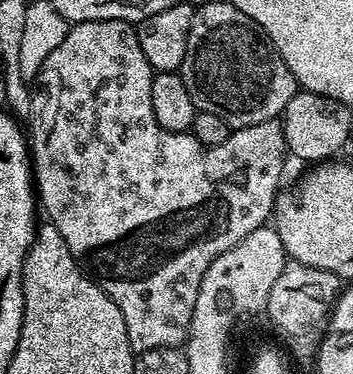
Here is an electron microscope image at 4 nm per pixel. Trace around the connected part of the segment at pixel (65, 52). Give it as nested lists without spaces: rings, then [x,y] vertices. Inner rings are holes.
[[[108,19],[107,21],[80,21],[71,24],[64,35],[64,43],[60,43],[60,47],[56,47],[56,51],[52,51],[52,55],[48,55],[48,59],[44,59],[44,63],[40,67],[40,71],[34,76],[30,98],[32,99],[32,111],[28,118],[28,145],[32,150],[32,176],[36,186],[36,197],[46,208],[49,224],[56,227],[56,231],[60,231],[60,235],[64,235],[64,243],[68,243],[68,251],[72,251],[72,255],[78,264],[89,276],[93,277],[94,282],[105,291],[112,299],[112,303],[116,303],[116,307],[120,307],[120,315],[124,315],[124,327],[128,327],[128,343],[132,346],[135,354],[143,353],[144,351],[152,351],[156,347],[164,347],[165,349],[173,349],[181,346],[185,342],[186,337],[190,334],[190,324],[192,323],[192,315],[196,307],[196,299],[200,291],[200,283],[204,279],[204,275],[208,271],[208,267],[212,267],[212,263],[220,255],[224,255],[224,251],[228,251],[232,247],[236,247],[236,243],[240,243],[240,239],[244,239],[248,235],[252,235],[252,231],[263,228],[271,220],[274,211],[274,200],[278,198],[282,181],[282,168],[288,162],[288,150],[286,140],[284,139],[284,131],[282,130],[281,120],[275,119],[265,121],[264,123],[256,123],[249,125],[243,129],[236,129],[231,132],[230,137],[224,143],[219,145],[211,145],[209,147],[201,145],[194,138],[193,132],[185,133],[170,133],[164,127],[160,127],[156,123],[156,115],[152,115],[152,79],[156,70],[148,63],[148,59],[144,59],[144,51],[140,51],[140,39],[138,38],[137,28],[131,22],[117,21],[116,19]]]

